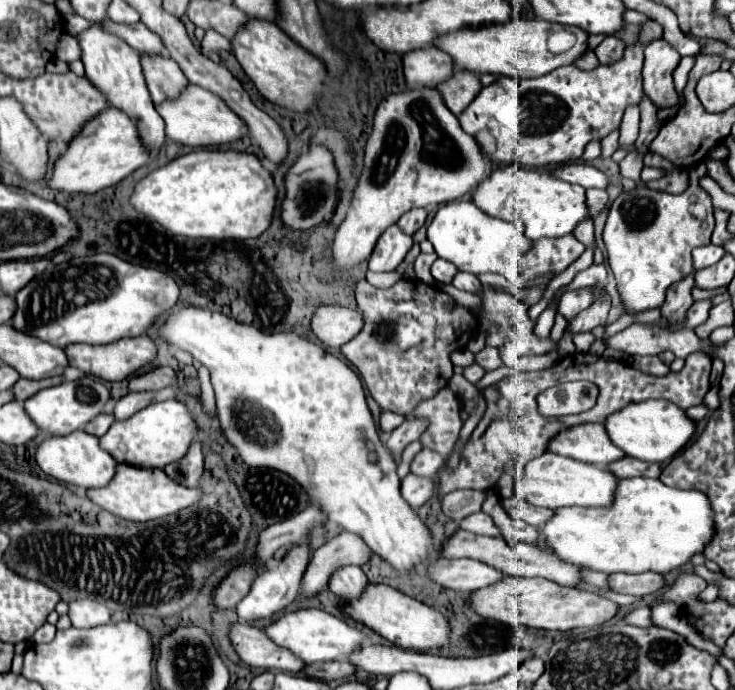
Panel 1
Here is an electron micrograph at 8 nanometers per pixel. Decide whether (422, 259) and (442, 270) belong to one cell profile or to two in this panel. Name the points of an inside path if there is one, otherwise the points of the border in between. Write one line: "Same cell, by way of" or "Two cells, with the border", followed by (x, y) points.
Two cells, with the border (436, 281), (435, 278), (433, 278), (433, 275), (431, 274), (431, 266), (433, 265), (433, 262), (435, 262), (435, 260), (439, 258)

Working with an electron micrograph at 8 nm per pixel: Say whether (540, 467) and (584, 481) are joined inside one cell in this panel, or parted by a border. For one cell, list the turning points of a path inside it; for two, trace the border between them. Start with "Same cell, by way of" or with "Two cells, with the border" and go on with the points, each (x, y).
Same cell, by way of (556, 477)

